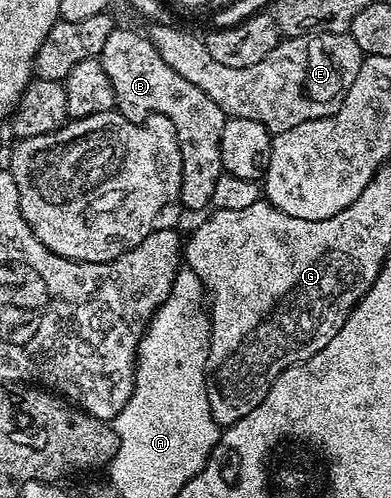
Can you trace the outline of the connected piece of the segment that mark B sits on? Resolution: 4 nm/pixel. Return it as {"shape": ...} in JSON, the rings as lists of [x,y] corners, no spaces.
{"shape":[[[116,27],[104,43],[100,60],[112,83],[117,112],[130,122],[141,122],[152,114],[162,114],[172,119],[182,156],[182,208],[186,211],[207,208],[216,179],[220,179],[224,172],[220,155],[220,139],[228,120],[224,110],[216,107],[216,103],[212,103],[212,99],[208,99],[200,87],[176,75],[145,32]]]}

